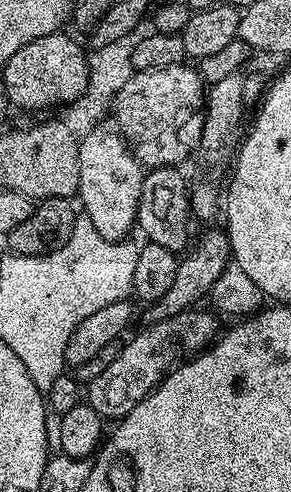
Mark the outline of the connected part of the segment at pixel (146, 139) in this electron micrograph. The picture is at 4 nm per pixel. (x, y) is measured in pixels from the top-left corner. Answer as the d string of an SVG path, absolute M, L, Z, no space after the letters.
M189 65L135 71L114 97L114 124L139 164L148 170L182 166L182 161L198 150L203 130L205 82L198 68L190 69Z

